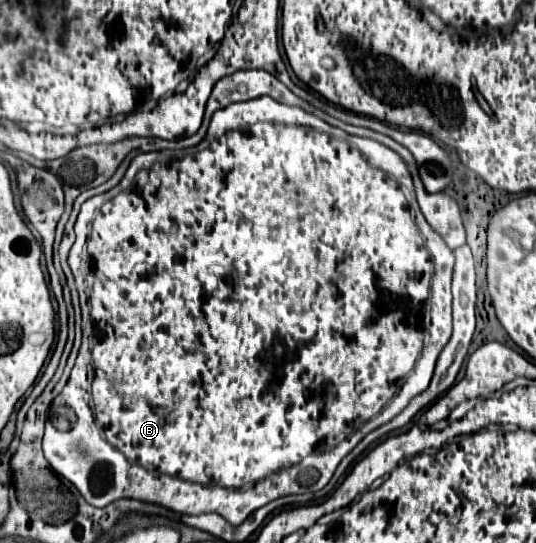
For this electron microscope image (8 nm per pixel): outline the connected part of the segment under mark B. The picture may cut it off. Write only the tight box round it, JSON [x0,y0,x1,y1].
[43,96,455,526]

